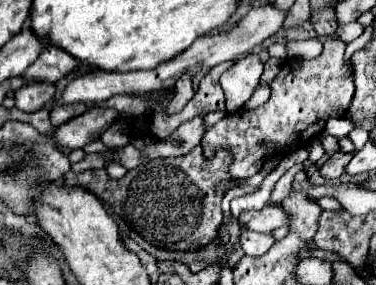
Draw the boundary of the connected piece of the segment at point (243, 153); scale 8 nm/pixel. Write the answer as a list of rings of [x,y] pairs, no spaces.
[[[325,42],[323,44],[323,54],[315,60],[287,60],[281,68],[281,72],[275,76],[275,80],[269,84],[271,86],[271,98],[255,108],[253,112],[233,112],[233,114],[227,114],[225,118],[221,118],[201,140],[201,146],[205,152],[211,152],[211,156],[219,150],[219,148],[225,148],[225,152],[231,152],[233,160],[229,164],[229,172],[233,178],[249,178],[253,176],[255,172],[259,172],[261,164],[275,156],[275,152],[281,152],[285,146],[295,146],[307,138],[313,138],[317,136],[319,132],[325,130],[325,122],[333,116],[343,116],[345,110],[349,108],[351,104],[351,98],[353,98],[353,92],[355,92],[355,86],[353,86],[353,80],[345,76],[345,66],[343,66],[343,52],[345,52],[345,42]]]

